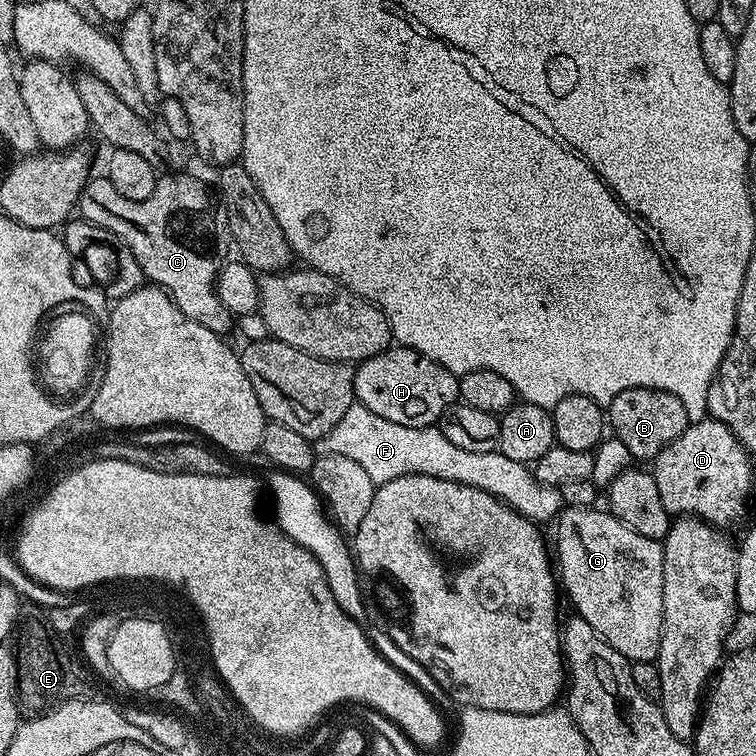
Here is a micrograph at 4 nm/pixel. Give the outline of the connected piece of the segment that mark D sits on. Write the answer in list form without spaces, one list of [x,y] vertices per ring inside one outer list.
[[[705,418],[689,423],[688,429],[674,442],[667,444],[655,458],[650,471],[658,482],[658,494],[662,494],[662,506],[676,518],[695,518],[713,526],[736,524],[748,508],[748,491],[752,488],[752,464],[749,453],[734,438],[734,434],[722,422]]]

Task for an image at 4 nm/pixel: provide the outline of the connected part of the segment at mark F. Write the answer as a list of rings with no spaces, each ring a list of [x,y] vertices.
[[[353,402],[323,436],[322,445],[325,453],[342,455],[358,462],[376,486],[403,476],[433,476],[459,484],[473,484],[475,488],[497,496],[526,519],[537,522],[555,521],[565,507],[559,487],[544,484],[529,465],[514,462],[514,458],[506,458],[506,454],[499,450],[462,450],[436,426],[411,428],[398,426],[398,422],[386,422],[386,418],[378,418],[374,410],[366,410],[366,406],[358,402]]]

